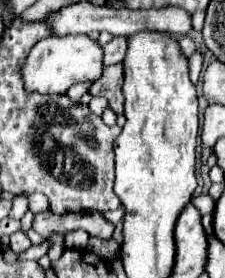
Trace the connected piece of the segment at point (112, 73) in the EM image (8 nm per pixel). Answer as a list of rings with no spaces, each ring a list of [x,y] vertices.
[[[122,63],[104,67],[104,77],[102,77],[100,81],[96,81],[96,83],[88,89],[88,93],[90,93],[90,95],[102,95],[102,97],[106,97],[110,109],[112,109],[116,115],[122,115],[122,109],[124,109],[122,81],[124,81]]]

